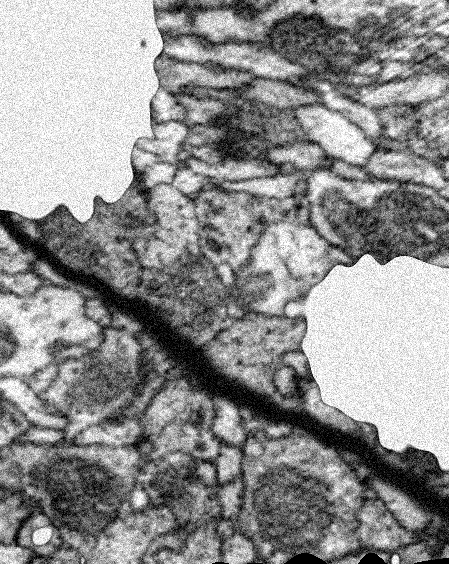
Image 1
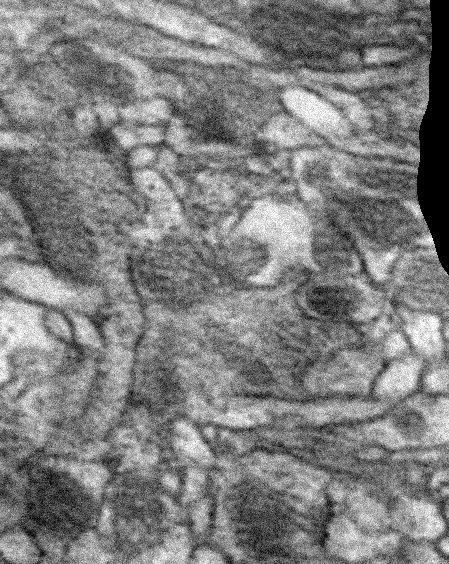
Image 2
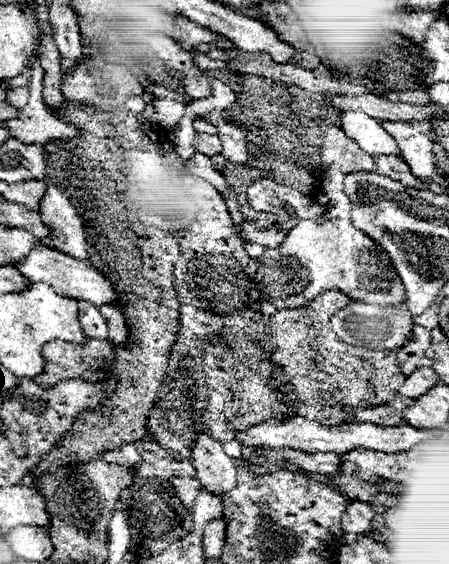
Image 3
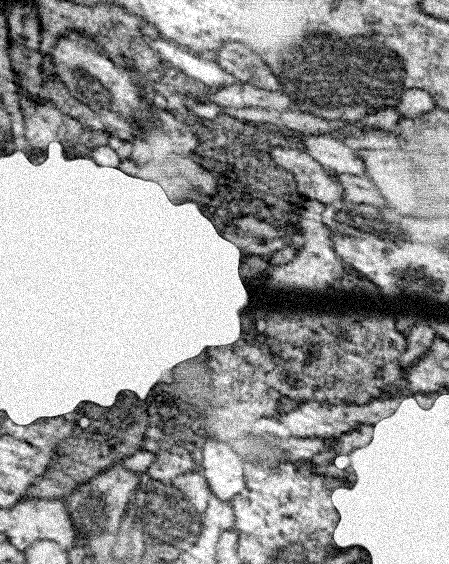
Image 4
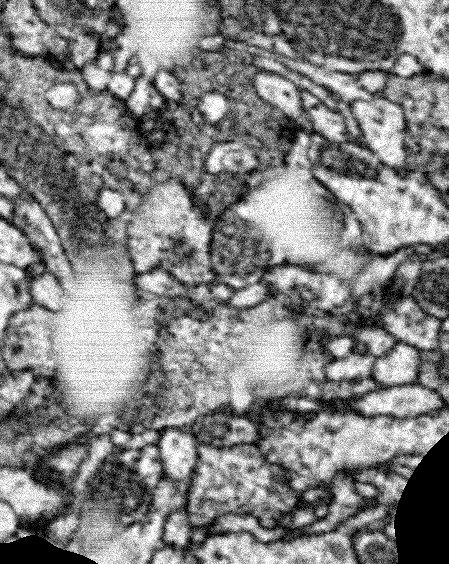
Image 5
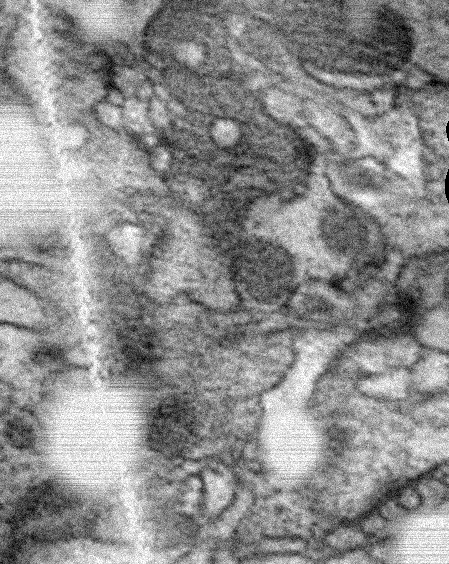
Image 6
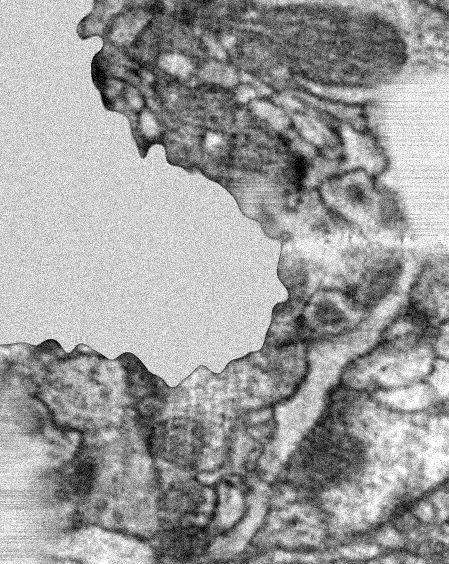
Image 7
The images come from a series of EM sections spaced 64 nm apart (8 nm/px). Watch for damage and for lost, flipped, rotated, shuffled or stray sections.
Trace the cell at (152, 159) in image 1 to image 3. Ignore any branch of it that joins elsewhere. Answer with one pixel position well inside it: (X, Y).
(206, 144)

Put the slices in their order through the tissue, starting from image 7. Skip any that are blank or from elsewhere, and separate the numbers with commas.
7, 6, 5, 4, 3, 2, 1

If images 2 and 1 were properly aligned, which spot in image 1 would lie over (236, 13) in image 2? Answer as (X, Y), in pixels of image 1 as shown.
(256, 28)

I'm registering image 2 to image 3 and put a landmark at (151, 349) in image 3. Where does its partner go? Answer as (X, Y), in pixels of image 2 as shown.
(117, 344)

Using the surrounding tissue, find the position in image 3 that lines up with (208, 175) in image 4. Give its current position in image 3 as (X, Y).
(236, 129)

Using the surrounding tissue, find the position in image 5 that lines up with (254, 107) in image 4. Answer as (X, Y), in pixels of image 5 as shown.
(247, 41)

